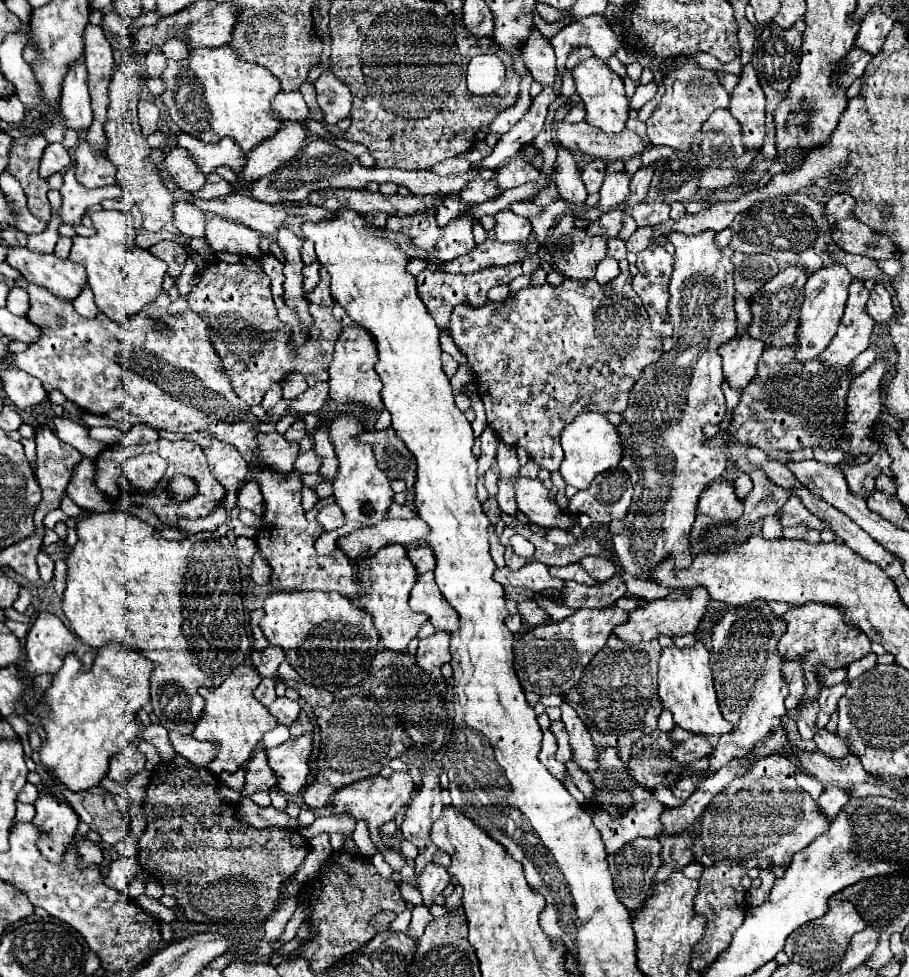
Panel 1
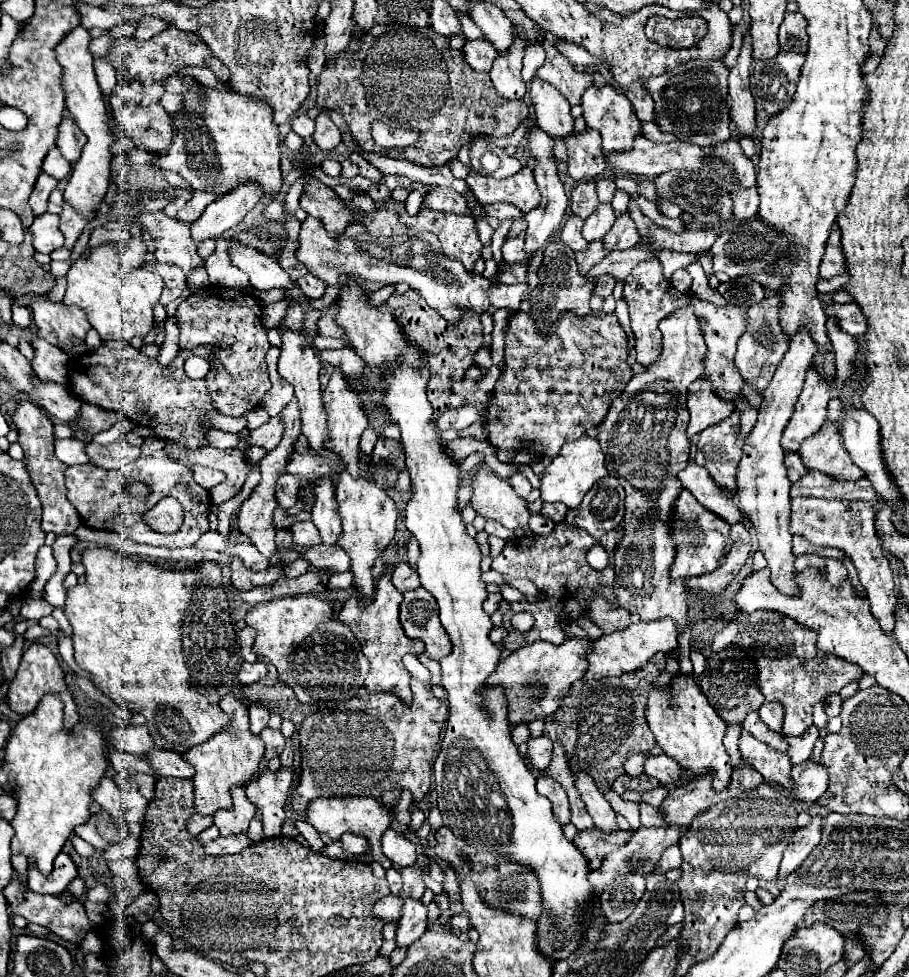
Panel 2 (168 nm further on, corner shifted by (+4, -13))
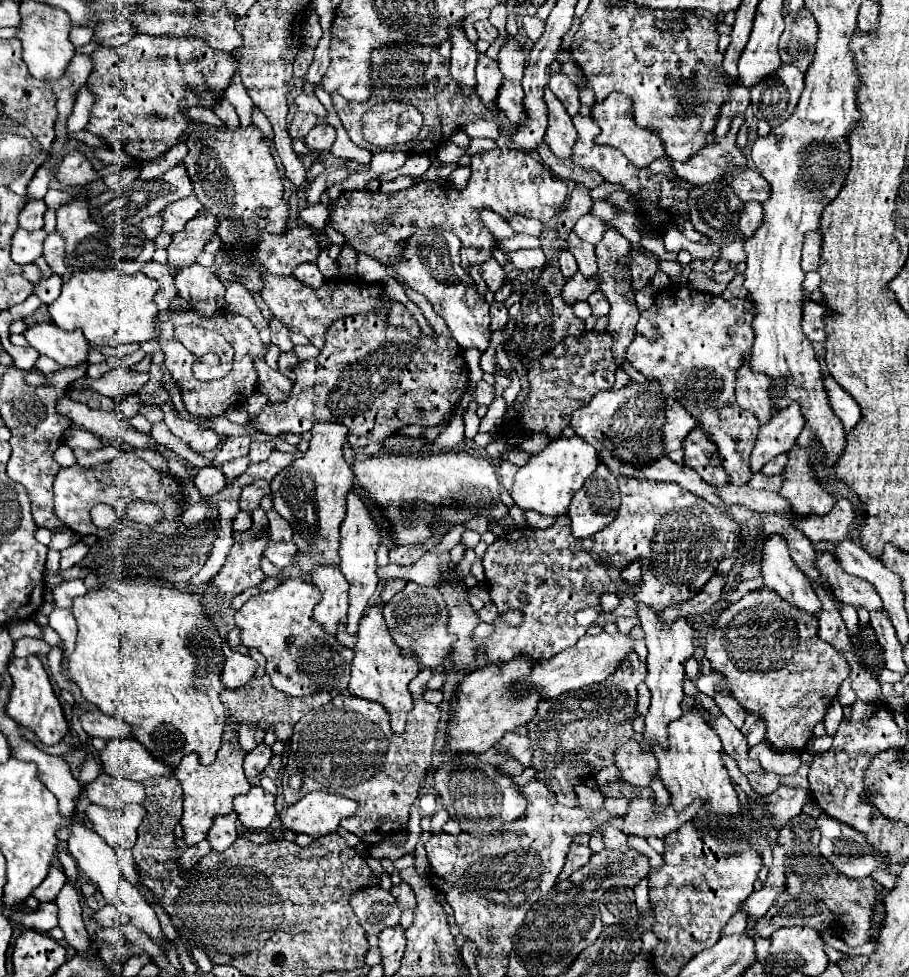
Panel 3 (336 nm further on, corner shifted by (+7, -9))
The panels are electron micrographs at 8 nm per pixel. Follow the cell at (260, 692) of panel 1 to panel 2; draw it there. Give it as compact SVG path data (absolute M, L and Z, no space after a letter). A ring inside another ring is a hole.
M251 704L249 708L249 718L251 718L251 732L253 734L261 734L261 730L267 726L269 722L269 712L263 710L263 706L259 704Z

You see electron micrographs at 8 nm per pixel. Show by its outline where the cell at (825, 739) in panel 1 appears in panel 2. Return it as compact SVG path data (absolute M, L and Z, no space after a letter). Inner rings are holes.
M803 762L791 768L793 780L793 798L799 802L817 802L819 796L827 790L827 768L813 762Z

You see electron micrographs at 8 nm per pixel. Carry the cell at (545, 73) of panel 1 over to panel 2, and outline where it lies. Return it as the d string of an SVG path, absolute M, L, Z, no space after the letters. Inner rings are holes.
M533 78L529 96L535 104L539 128L543 128L553 138L567 138L573 134L575 124L571 116L571 104L565 100L565 96L561 96L541 78Z

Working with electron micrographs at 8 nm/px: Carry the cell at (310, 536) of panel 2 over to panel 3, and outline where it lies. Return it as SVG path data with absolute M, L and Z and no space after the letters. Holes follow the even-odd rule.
M274 508L266 512L268 516L268 526L270 526L270 536L274 542L290 542L292 540L292 526L288 520L284 520Z

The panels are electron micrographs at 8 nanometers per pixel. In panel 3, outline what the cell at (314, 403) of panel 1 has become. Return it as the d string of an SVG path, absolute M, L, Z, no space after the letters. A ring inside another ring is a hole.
M232 436L232 438L228 438L224 444L222 444L222 448L218 450L218 454L216 454L216 462L224 462L224 460L232 460L232 458L238 458L238 456L248 456L248 448L250 448L250 438L246 436L246 438L236 438L236 436Z

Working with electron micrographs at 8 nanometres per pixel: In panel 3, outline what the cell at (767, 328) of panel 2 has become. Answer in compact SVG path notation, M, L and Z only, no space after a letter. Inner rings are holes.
M750 354L744 356L742 366L736 372L736 402L756 414L760 424L766 424L772 416L768 388L772 386L770 376L762 372L754 372L750 366Z

